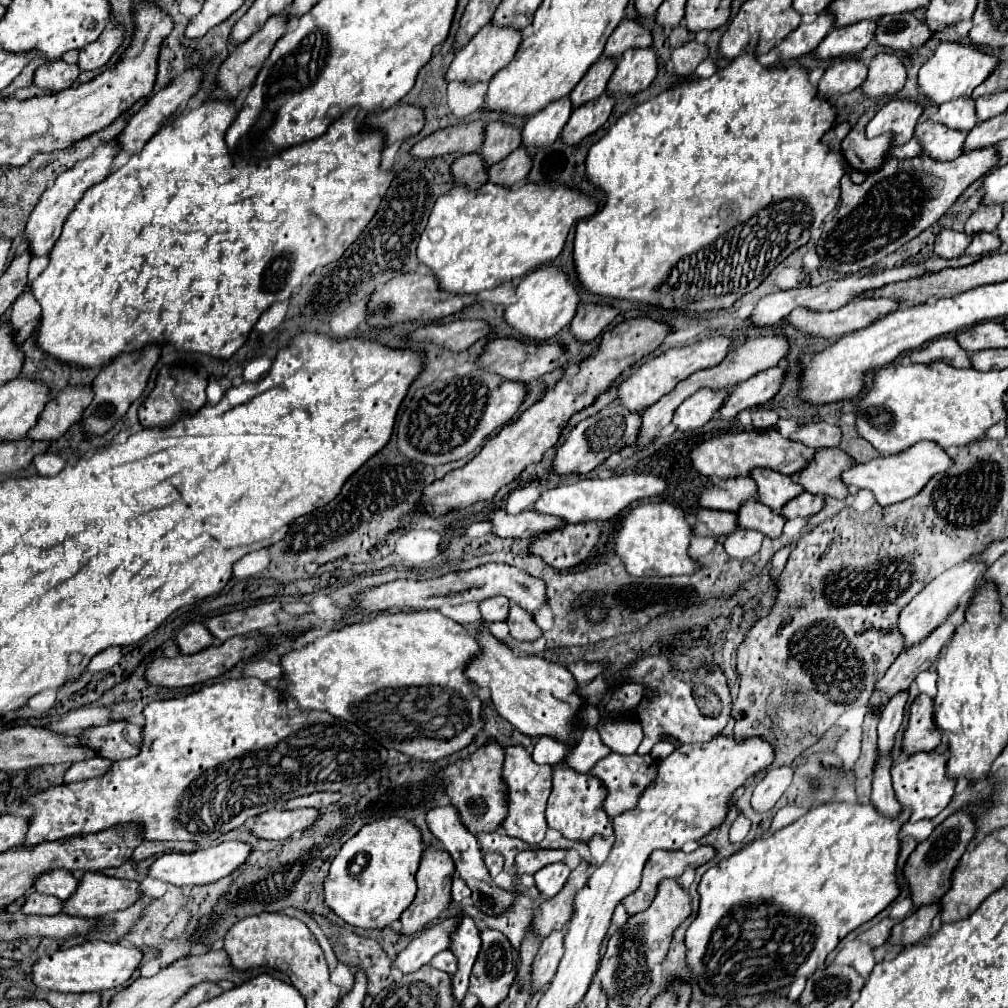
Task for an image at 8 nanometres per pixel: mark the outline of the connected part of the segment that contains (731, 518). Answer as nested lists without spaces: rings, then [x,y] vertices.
[[[701,508],[697,512],[697,524],[693,528],[695,536],[727,536],[735,532],[737,526],[737,512],[719,512],[719,510],[707,510]]]

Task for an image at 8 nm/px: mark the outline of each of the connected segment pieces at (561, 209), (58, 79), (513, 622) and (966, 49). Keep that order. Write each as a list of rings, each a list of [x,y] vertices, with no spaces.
[[[487,182],[475,192],[467,192],[461,186],[453,186],[447,194],[443,194],[435,202],[429,214],[427,228],[423,230],[417,244],[417,260],[433,272],[439,290],[455,296],[479,294],[483,290],[493,290],[505,282],[517,280],[523,274],[535,270],[537,266],[551,264],[563,250],[565,238],[573,222],[591,216],[595,210],[597,210],[595,200],[565,186],[551,188],[551,186],[523,184],[521,188],[511,190]]]
[[[57,60],[57,62],[49,62],[37,68],[33,74],[33,84],[51,92],[61,92],[65,88],[71,88],[77,76],[79,76],[79,68],[75,64]]]
[[[511,606],[507,626],[511,630],[511,636],[519,642],[533,642],[543,634],[541,628],[533,622],[533,616],[519,606]]]
[[[943,42],[939,44],[939,48],[935,50],[933,58],[923,64],[923,68],[919,70],[919,90],[921,94],[935,106],[941,106],[943,102],[951,102],[957,100],[961,96],[971,96],[971,92],[975,90],[977,84],[981,84],[995,68],[995,64],[999,62],[999,58],[989,56],[979,52],[973,46],[963,46],[963,44],[955,44],[955,42]]]

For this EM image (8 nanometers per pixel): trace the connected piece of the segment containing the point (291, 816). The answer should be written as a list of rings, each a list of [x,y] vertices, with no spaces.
[[[299,808],[299,810],[267,810],[259,816],[251,828],[255,836],[265,840],[285,840],[295,832],[313,828],[321,818],[319,810]]]

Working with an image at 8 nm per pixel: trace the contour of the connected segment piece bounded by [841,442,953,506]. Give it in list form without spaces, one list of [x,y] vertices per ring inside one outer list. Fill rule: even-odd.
[[[919,442],[909,450],[903,450],[901,454],[879,456],[867,464],[857,464],[851,470],[847,470],[841,478],[847,486],[855,486],[859,490],[861,488],[871,490],[877,498],[877,504],[891,506],[917,496],[925,488],[929,478],[933,478],[933,474],[947,472],[951,466],[953,466],[953,460],[941,446],[937,446],[935,442]]]

